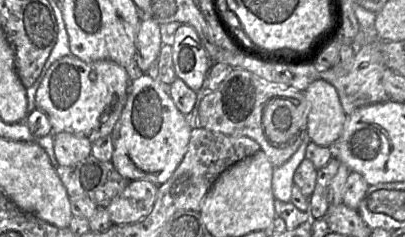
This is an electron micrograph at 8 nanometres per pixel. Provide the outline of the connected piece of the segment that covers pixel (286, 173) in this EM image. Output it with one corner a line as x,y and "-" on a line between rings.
305,138
297,151
283,165
274,168
272,175
272,190
275,199
291,202
294,174
300,163
305,159
305,153
311,140

